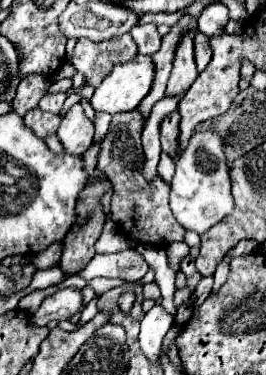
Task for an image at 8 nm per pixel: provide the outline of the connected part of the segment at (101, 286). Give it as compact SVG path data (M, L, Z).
M82 277L80 278L81 280L79 279L79 281L81 282L81 289L79 290L82 290L86 285L89 285L94 289L96 294L100 295L114 287L121 286L123 283L125 283L125 281L122 279L109 279L105 277L96 277L90 280L90 282L86 282L86 280L84 280Z

